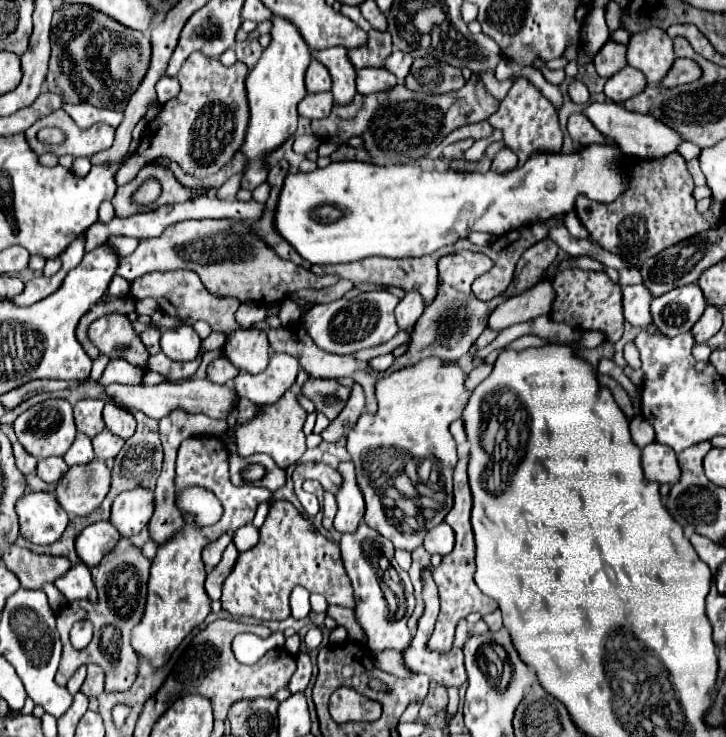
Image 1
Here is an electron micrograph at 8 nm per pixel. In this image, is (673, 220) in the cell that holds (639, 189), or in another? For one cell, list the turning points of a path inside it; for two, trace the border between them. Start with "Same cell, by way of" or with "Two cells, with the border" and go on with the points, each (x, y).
Same cell, by way of (657, 200), (664, 217)

